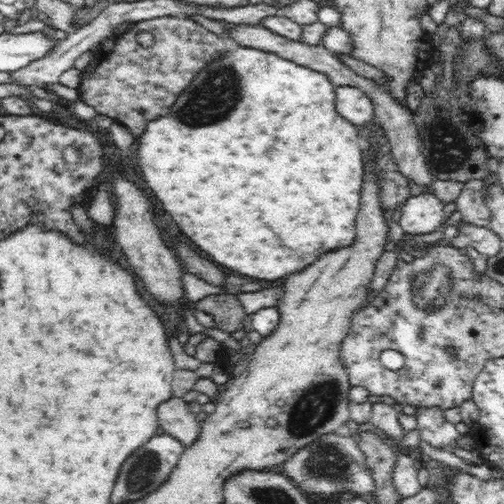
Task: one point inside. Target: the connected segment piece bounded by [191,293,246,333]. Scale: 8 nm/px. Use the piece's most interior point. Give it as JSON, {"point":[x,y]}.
{"point":[226,310]}

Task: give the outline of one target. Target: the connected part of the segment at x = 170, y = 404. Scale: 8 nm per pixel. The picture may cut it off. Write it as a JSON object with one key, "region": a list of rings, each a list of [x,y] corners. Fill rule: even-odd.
{"region":[[[172,397],[158,406],[158,422],[162,432],[176,437],[184,447],[192,447],[201,430],[201,422],[190,412],[181,397]]]}

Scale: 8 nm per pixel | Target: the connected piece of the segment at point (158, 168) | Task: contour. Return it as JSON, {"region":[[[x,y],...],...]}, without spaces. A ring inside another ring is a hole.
{"region":[[[233,46],[216,62],[198,70],[194,80],[183,89],[184,92],[179,93],[176,104],[170,108],[167,115],[146,123],[136,150],[136,162],[140,166],[140,174],[148,184],[148,188],[154,192],[154,196],[160,200],[162,208],[174,218],[180,232],[188,236],[194,244],[198,244],[198,248],[204,250],[214,262],[228,266],[244,276],[252,276],[260,280],[278,280],[288,274],[300,272],[302,268],[310,266],[320,254],[352,244],[354,240],[354,222],[356,222],[360,188],[364,178],[364,162],[362,162],[364,140],[358,134],[361,126],[348,122],[342,115],[338,116],[334,108],[335,88],[336,86],[325,74],[316,72],[314,69],[306,68],[271,52]]]}

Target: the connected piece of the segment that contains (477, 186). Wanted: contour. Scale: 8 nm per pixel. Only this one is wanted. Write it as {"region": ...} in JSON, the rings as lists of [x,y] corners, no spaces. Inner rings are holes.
{"region":[[[482,179],[470,180],[465,183],[465,187],[455,200],[456,210],[461,213],[463,222],[480,228],[488,227],[492,220],[492,212],[484,204],[482,197],[483,185]]]}

